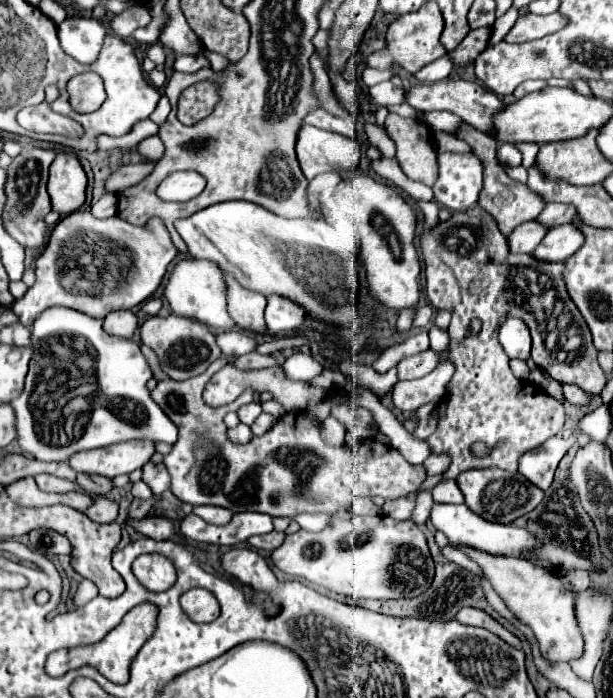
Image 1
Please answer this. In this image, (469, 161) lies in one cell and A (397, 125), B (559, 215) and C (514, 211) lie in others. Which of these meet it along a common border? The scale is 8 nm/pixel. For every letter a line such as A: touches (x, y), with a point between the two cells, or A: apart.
A: touches (438, 170)
B: apart
C: touches (482, 173)

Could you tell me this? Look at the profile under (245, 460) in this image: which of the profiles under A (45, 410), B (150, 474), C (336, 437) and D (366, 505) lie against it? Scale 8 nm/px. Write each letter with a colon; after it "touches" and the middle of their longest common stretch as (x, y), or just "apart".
A: touches (166, 415)
B: touches (168, 474)
C: touches (324, 440)
D: touches (356, 498)

